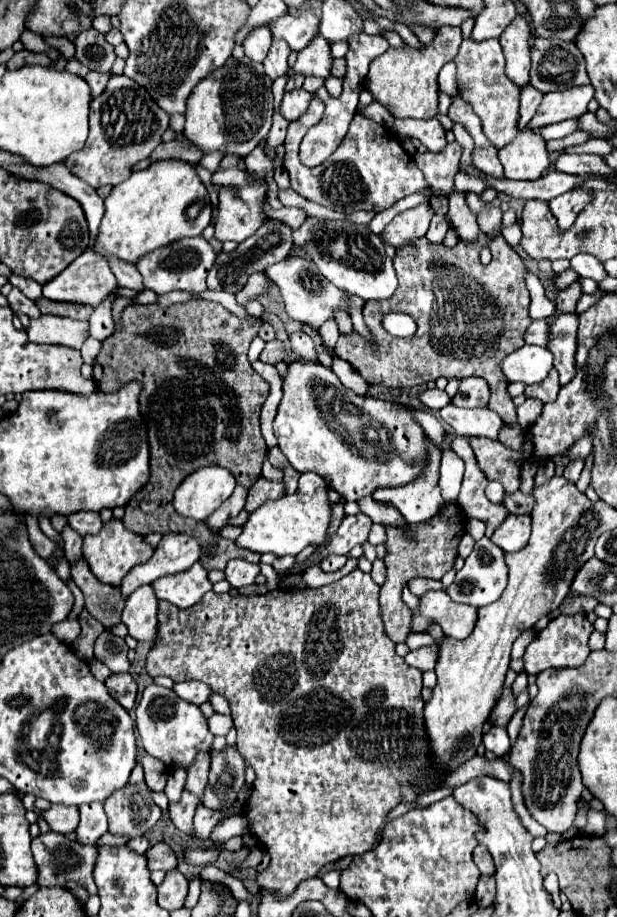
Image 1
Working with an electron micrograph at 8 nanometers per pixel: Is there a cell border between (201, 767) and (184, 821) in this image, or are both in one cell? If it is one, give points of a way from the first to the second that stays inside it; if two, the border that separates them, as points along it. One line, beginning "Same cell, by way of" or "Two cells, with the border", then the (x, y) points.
Two cells, with the border (184, 790), (187, 790), (191, 795), (194, 795), (194, 798), (198, 798), (198, 800), (200, 801)

